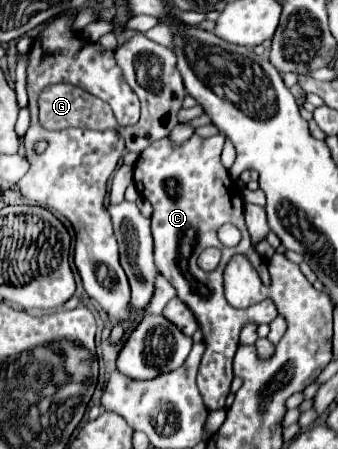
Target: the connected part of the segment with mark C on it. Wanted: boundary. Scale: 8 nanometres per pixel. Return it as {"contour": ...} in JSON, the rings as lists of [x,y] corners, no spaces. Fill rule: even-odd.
{"contour":[[[198,135],[190,137],[186,143],[182,145],[174,145],[168,137],[152,143],[148,149],[144,149],[140,153],[140,159],[138,163],[134,165],[134,183],[136,183],[136,189],[140,191],[142,197],[146,197],[152,207],[154,207],[154,213],[152,213],[152,235],[154,235],[154,261],[156,261],[156,267],[158,271],[176,287],[178,291],[178,297],[194,311],[196,319],[198,319],[198,325],[204,333],[204,341],[206,341],[206,351],[204,351],[204,357],[200,361],[200,369],[198,369],[198,391],[204,399],[204,405],[208,411],[216,411],[216,409],[222,409],[224,403],[226,403],[226,397],[230,393],[230,383],[234,379],[234,373],[232,373],[232,359],[234,359],[234,353],[238,349],[238,333],[242,329],[242,325],[246,321],[254,321],[254,323],[270,323],[278,313],[276,313],[276,305],[272,301],[260,301],[258,305],[250,305],[246,309],[236,309],[232,305],[228,305],[226,297],[224,297],[224,267],[228,265],[228,261],[234,257],[234,255],[256,255],[256,271],[262,279],[264,285],[270,285],[270,275],[268,275],[268,269],[264,263],[264,259],[256,253],[256,249],[250,245],[250,235],[248,235],[248,229],[246,229],[244,218],[244,201],[242,196],[234,190],[234,181],[230,179],[228,175],[228,169],[220,163],[220,153],[222,153],[222,145],[224,145],[224,137],[222,135],[216,135],[216,137],[208,137],[208,139],[202,139]],[[224,223],[232,223],[236,225],[240,231],[242,231],[242,241],[236,245],[236,247],[224,247],[220,241],[218,241],[218,235],[216,231],[224,225]],[[206,247],[218,247],[222,249],[222,261],[218,265],[216,271],[212,273],[206,273],[198,267],[196,259],[198,255],[206,249]]]}

